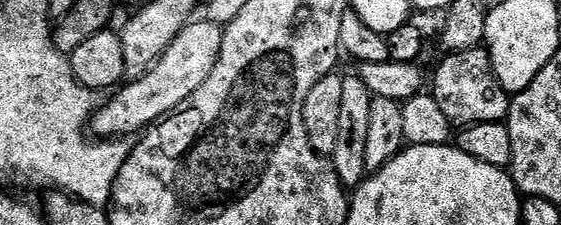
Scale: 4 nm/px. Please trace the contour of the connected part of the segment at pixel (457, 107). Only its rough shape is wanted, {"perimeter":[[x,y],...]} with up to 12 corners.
{"perimeter":[[481,47],[452,52],[432,95],[454,126],[505,121],[511,97]]}

